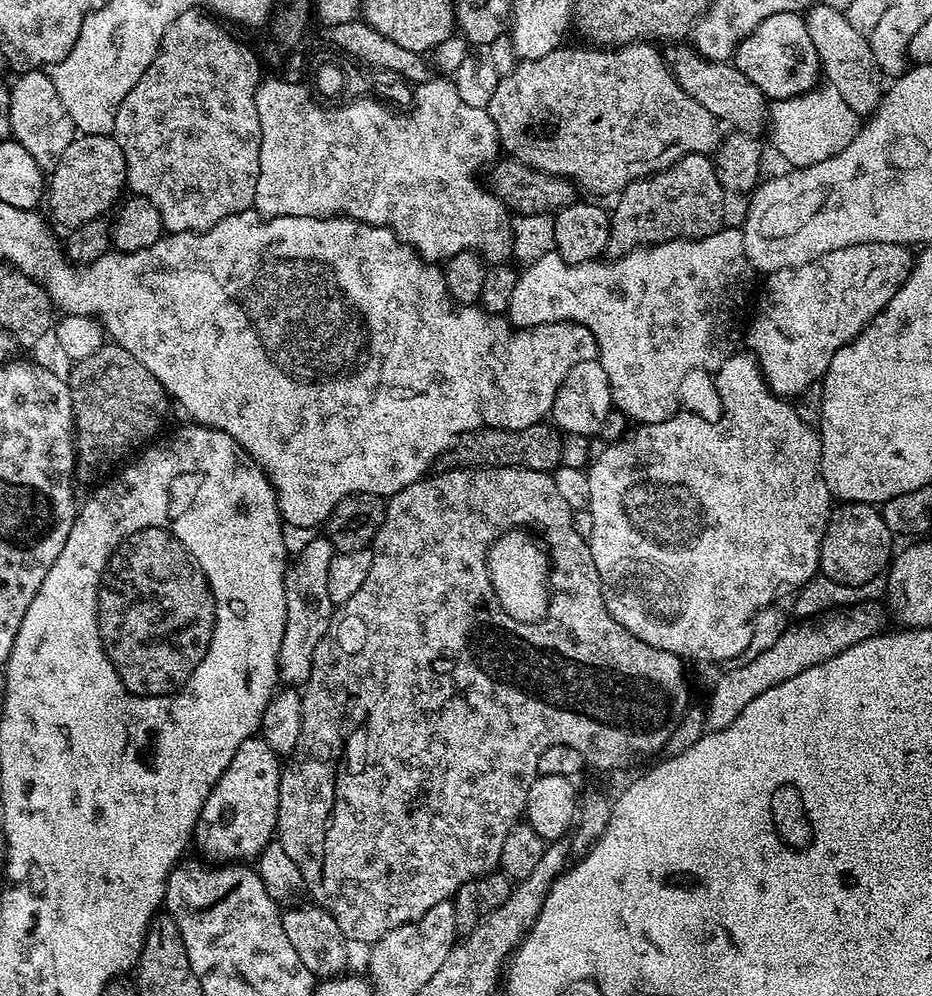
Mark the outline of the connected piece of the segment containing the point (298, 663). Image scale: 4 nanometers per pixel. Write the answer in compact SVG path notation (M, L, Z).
M318 538L306 550L294 556L284 573L286 630L282 630L282 646L278 650L276 671L285 685L302 686L308 681L314 650L318 650L318 642L322 642L328 624L332 621L334 605L326 591L326 573L330 570L333 555L332 543L327 538Z

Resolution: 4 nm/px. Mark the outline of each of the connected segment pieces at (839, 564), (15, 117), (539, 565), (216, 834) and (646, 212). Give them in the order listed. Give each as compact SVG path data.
M841 503L833 507L820 543L819 575L846 586L860 587L881 575L893 555L894 537L874 504Z
M47 71L26 72L17 75L15 79L16 85L13 83L10 88L12 94L10 102L11 135L19 144L26 146L26 150L30 150L34 162L38 162L40 168L50 170L56 165L58 158L62 158L62 154L66 154L66 146L70 146L70 142L78 133L72 127L70 114L66 112L66 106L62 106L62 98L58 96L58 90L54 90L54 82Z
M512 529L488 550L488 573L500 608L514 621L534 624L547 616L550 599L550 560L539 544L526 533Z
M261 738L242 742L230 758L230 766L218 778L214 790L206 798L200 811L200 817L194 829L194 848L205 856L208 862L252 862L259 857L266 845L273 843L278 818L278 786L280 785L281 761L272 752L270 746Z
M691 152L666 170L635 180L619 193L616 209L611 209L612 229L607 255L628 256L638 248L665 244L671 240L701 240L725 227L726 193L718 182L716 165L711 155Z

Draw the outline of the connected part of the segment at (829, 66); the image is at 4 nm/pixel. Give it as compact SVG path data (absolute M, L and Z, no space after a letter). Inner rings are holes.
M822 2L807 9L806 19L810 38L814 38L814 50L818 50L820 67L827 83L838 88L838 93L842 94L842 98L860 118L875 113L882 99L882 76L878 71L869 37L854 30L854 26L850 26L847 15L841 9L831 8Z

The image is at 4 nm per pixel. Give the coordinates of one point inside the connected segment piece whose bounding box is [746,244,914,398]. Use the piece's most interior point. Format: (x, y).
(807, 314)

